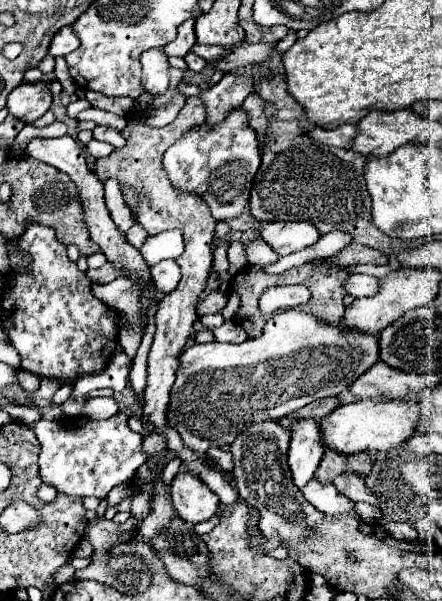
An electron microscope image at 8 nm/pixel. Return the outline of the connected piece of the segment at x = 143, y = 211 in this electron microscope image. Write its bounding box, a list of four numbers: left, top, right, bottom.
[94,97,214,429]

